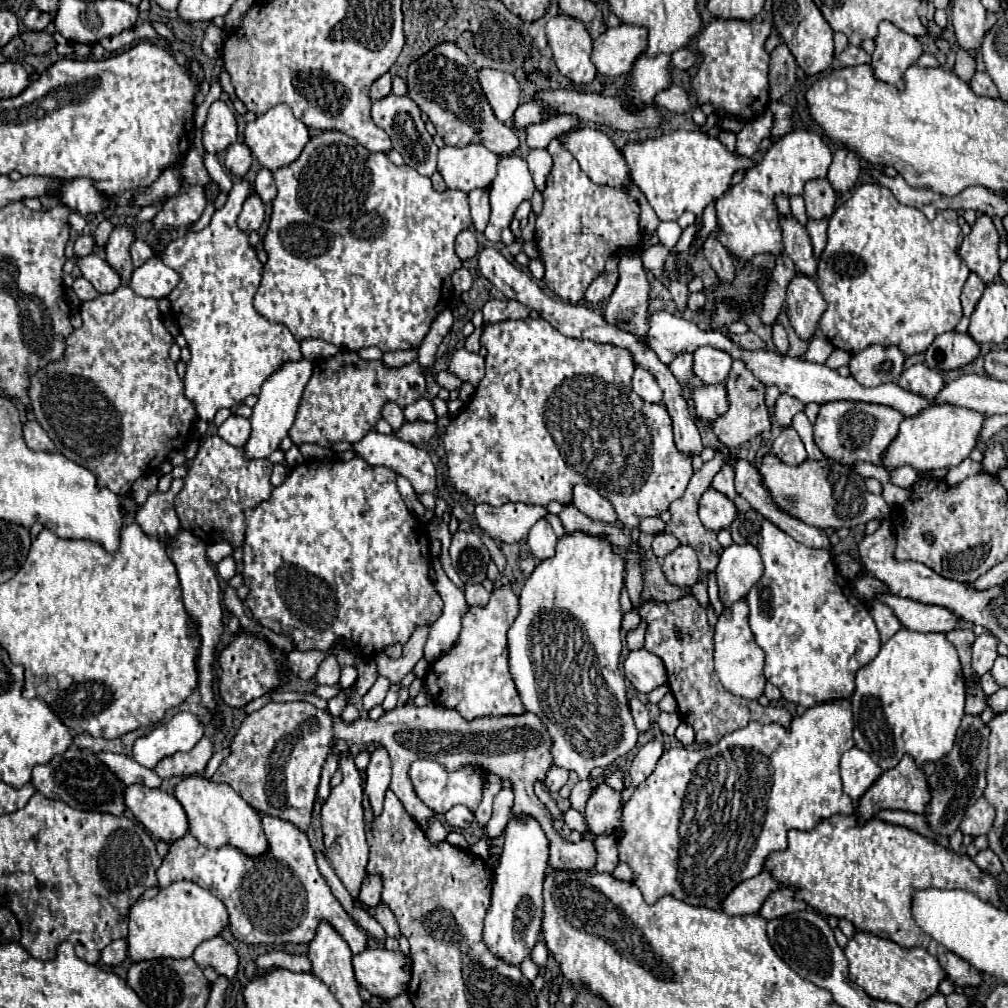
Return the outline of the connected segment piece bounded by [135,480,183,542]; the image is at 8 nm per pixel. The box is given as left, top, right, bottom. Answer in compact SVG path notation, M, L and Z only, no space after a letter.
M175 480L175 484L177 484L177 490L173 486L167 492L153 492L135 516L135 522L141 526L141 530L147 536L159 538L161 542L169 542L167 538L173 538L173 534L177 534L181 526L173 508L173 500L183 480Z

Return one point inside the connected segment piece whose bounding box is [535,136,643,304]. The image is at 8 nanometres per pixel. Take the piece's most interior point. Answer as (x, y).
(582, 224)

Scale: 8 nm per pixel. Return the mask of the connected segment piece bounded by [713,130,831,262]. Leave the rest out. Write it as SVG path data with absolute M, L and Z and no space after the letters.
M795 130L789 136L777 140L765 158L745 172L739 184L733 184L719 200L715 200L717 228L713 236L733 254L739 262L751 262L757 254L781 254L785 252L781 242L779 212L775 206L775 196L795 196L803 194L803 184L813 178L825 178L831 164L831 150L823 144L821 136L807 130Z

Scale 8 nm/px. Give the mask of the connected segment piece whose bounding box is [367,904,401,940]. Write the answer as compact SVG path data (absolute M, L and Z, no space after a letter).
M379 904L377 908L369 908L367 910L381 926L383 926L383 930L387 932L387 936L391 936L391 938L397 938L399 940L399 936L401 936L401 932L399 932L399 926L397 926L397 920L395 920L395 916L393 916L393 912L387 908L387 906L383 906L383 904Z

